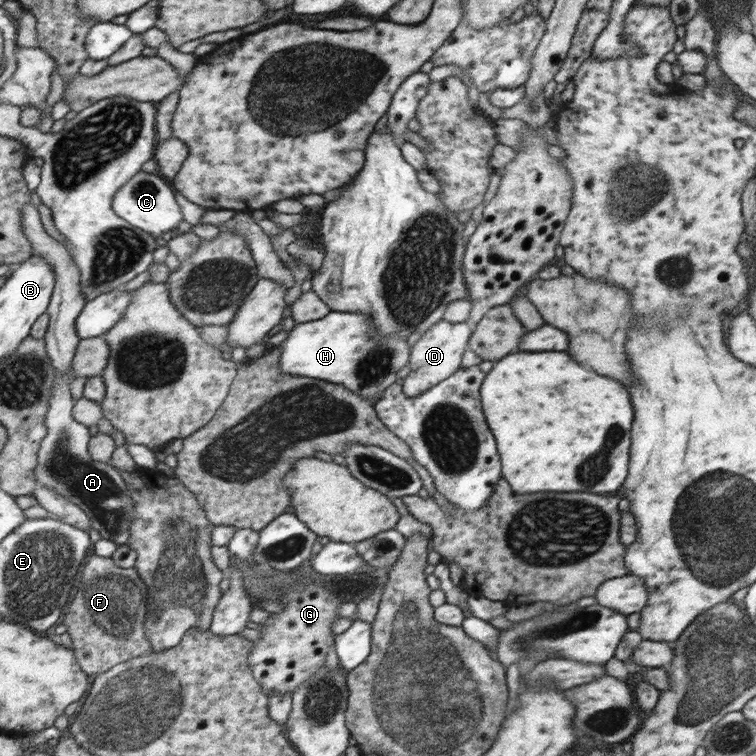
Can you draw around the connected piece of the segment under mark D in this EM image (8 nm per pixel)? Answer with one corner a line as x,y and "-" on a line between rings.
441,319
435,324
431,324
425,332
421,333
419,339
410,348
409,374
401,379
402,394
410,398
416,398
423,392
429,391
435,384
442,383
450,378
459,368
461,354
470,340
471,328
467,322
451,324

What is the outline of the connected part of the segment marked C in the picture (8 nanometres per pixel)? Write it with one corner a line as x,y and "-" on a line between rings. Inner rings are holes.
139,172
133,180
117,191
114,209
121,218
157,238
163,232
177,226
177,222
181,220
182,211
171,183
159,173
149,174
149,172

